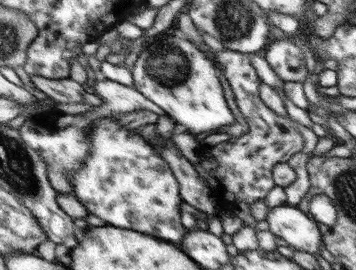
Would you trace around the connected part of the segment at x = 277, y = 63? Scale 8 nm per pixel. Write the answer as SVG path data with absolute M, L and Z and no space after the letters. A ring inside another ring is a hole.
M272 38L262 55L281 81L307 83L309 70L304 66L303 52L293 42Z

